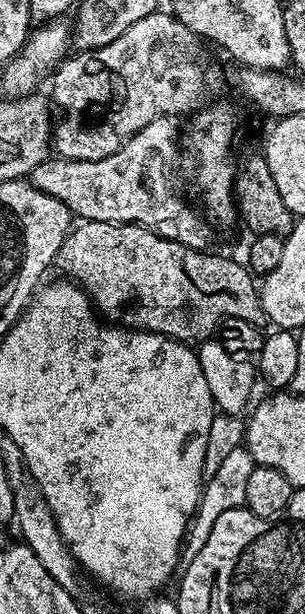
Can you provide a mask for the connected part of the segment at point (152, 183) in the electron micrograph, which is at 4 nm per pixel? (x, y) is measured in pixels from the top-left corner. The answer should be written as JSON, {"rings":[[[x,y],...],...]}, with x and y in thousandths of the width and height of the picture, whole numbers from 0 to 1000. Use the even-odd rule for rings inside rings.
{"rings":[[[561,191],[492,195],[466,215],[410,228],[387,248],[334,261],[161,256],[157,262],[105,277],[98,295],[138,313],[177,319],[177,326],[203,326],[252,357],[475,368],[521,388],[593,394],[620,407],[679,409],[672,363],[630,350],[626,339],[577,311],[577,290],[564,285],[564,262],[577,257],[577,208],[564,199]]]}

